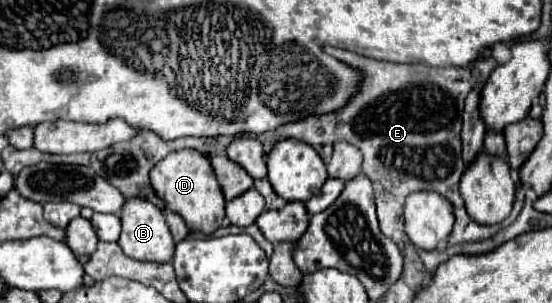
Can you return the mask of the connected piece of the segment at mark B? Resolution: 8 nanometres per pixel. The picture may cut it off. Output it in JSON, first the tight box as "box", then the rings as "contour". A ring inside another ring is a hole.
{"box":[118,197,174,263],"contour":[[[130,197],[124,201],[120,209],[120,219],[122,219],[122,235],[118,239],[118,245],[128,257],[138,261],[156,261],[156,263],[168,263],[172,259],[174,241],[166,225],[164,213],[156,205],[140,197]]]}

